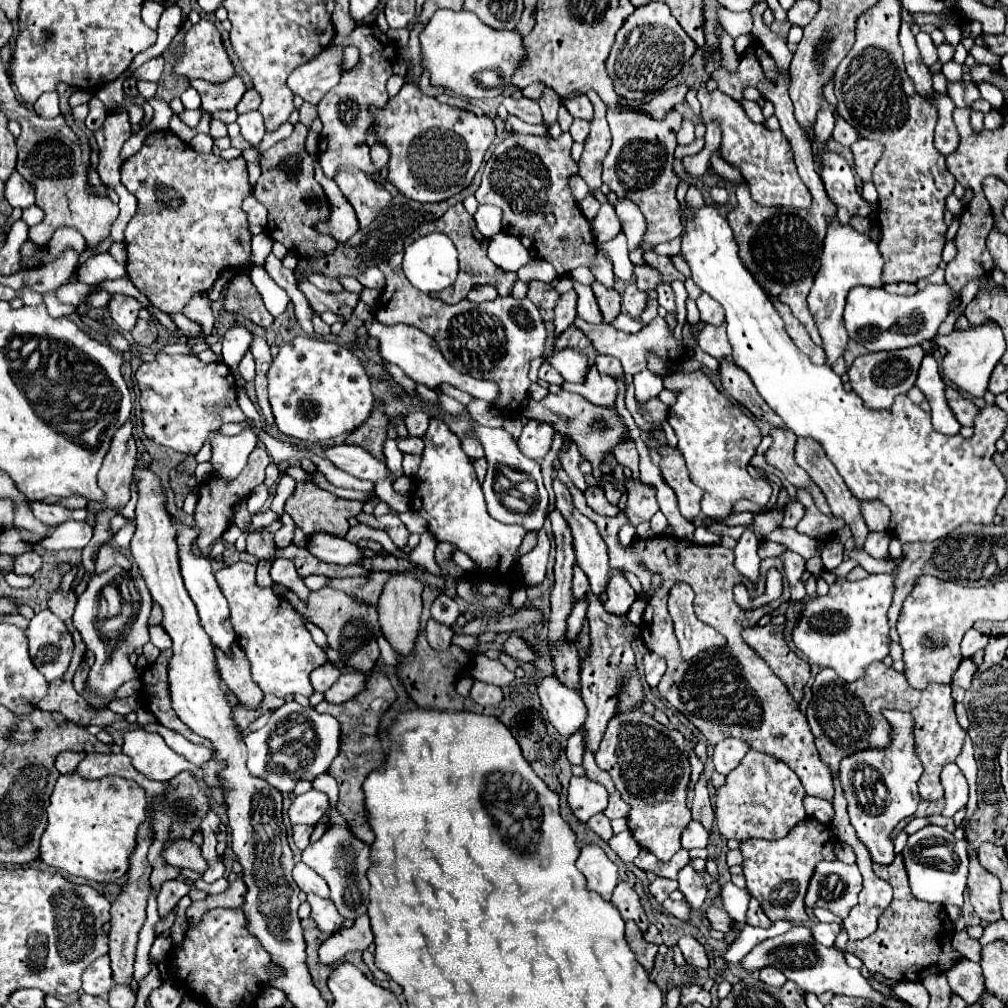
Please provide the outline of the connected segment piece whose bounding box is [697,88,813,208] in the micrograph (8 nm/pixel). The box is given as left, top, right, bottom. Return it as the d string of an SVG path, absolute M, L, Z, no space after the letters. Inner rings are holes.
M699 88L697 94L701 102L701 120L703 124L715 122L721 128L721 144L719 154L721 158L739 168L743 174L745 184L749 186L751 198L757 204L763 206L795 206L795 208L809 208L813 202L813 196L809 194L807 186L797 174L793 152L789 140L783 136L781 130L773 132L767 130L763 124L755 124L743 110L743 106L733 100L731 96L725 96L723 92L707 92L705 88Z

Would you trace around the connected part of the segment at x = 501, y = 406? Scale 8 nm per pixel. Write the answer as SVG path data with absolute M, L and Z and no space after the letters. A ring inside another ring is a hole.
M387 262L377 266L385 272L387 286L375 306L375 318L383 324L409 324L427 332L455 370L499 384L499 398L495 406L501 414L519 410L531 386L527 378L529 364L533 358L541 358L545 354L547 330L539 308L529 298L517 300L511 296L497 296L495 300L481 304L471 302L469 298L463 298L457 304L445 304L411 286L403 272L395 272Z

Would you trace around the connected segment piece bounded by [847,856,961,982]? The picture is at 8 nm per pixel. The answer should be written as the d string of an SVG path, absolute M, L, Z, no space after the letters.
M895 856L895 860L887 866L873 864L873 872L893 886L893 902L879 918L877 930L859 942L849 940L847 952L855 952L869 972L877 972L893 980L922 982L927 976L949 972L961 960L961 954L953 948L951 940L955 930L945 908L941 904L915 900L901 856Z

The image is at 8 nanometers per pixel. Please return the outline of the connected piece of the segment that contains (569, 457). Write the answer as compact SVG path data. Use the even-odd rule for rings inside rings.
M569 440L567 448L559 452L559 462L561 462L563 470L567 472L567 476L577 484L577 488L579 488L579 490L585 490L585 488L587 488L587 482L585 482L583 472L579 470L581 454L579 454L579 450L577 450L577 446L575 446L573 440Z

